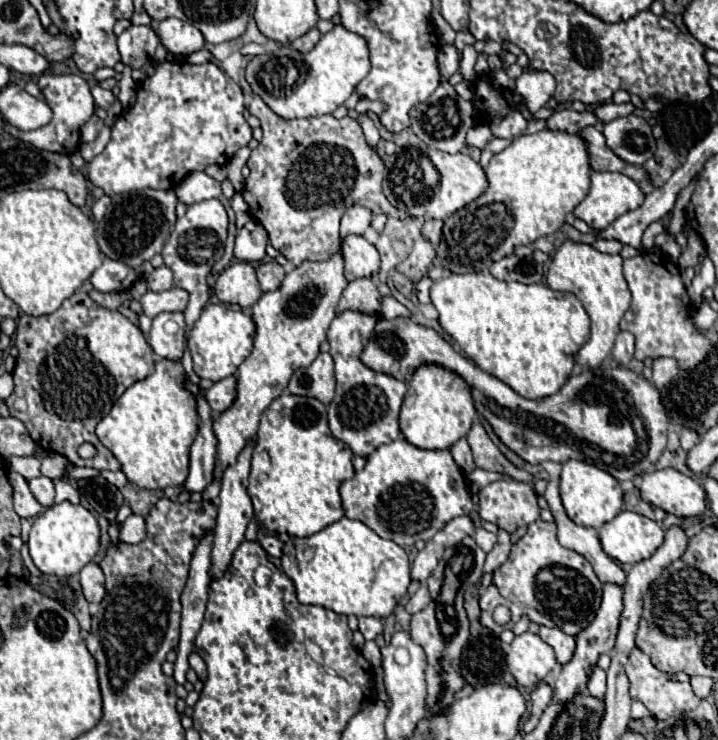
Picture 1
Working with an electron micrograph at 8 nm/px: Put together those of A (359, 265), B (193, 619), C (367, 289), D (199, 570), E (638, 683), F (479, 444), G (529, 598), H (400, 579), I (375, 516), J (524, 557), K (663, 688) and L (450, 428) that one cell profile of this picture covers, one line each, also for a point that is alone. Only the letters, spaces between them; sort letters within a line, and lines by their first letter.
A
B D
C
E K
F
G J
H
I
L

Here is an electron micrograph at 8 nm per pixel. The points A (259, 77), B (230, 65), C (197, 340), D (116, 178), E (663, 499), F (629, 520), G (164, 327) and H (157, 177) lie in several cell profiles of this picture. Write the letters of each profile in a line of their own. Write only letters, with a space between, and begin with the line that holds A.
A
B
C
D H
E
F
G

